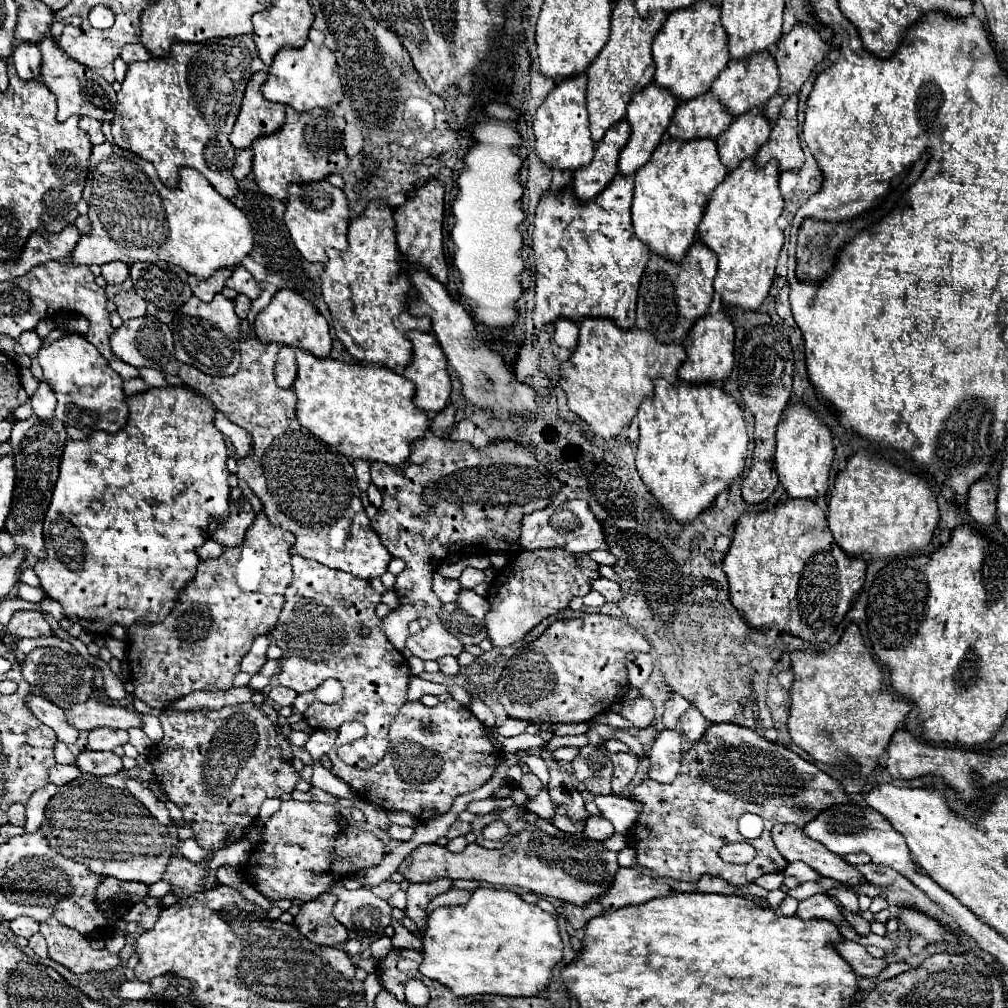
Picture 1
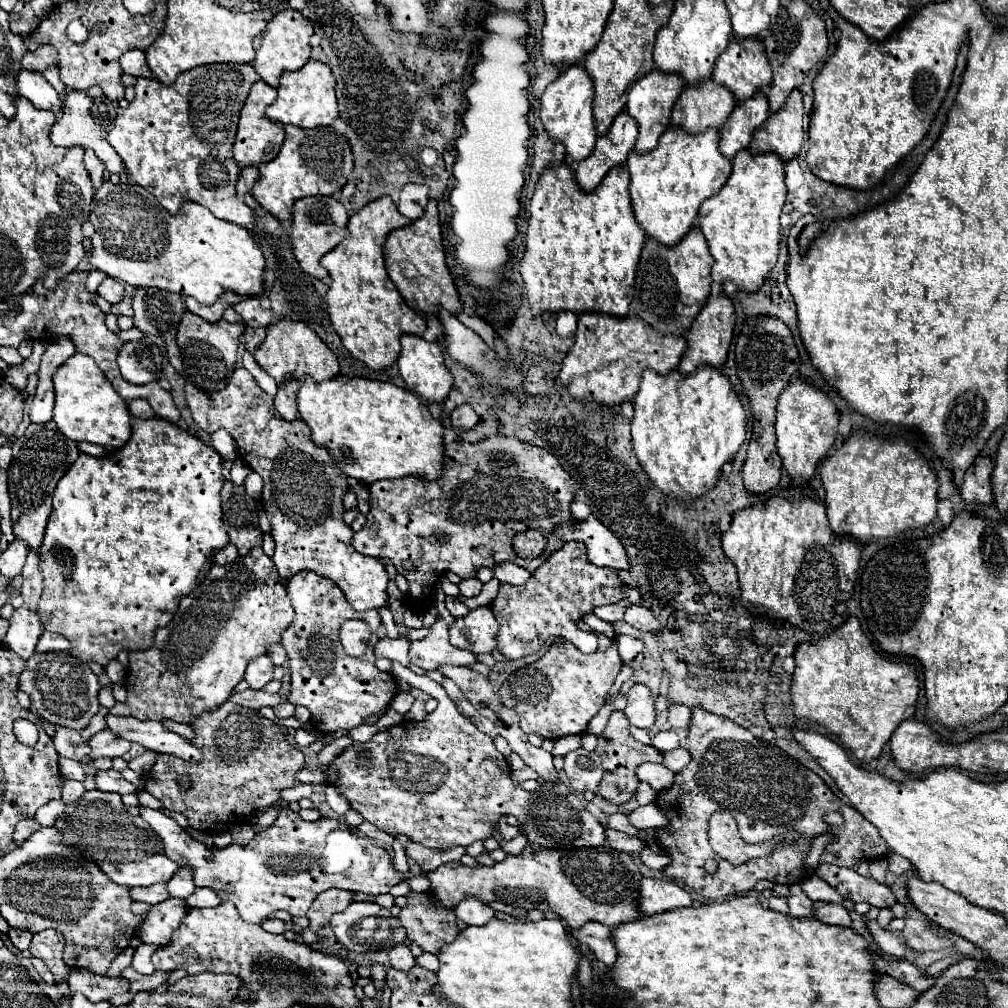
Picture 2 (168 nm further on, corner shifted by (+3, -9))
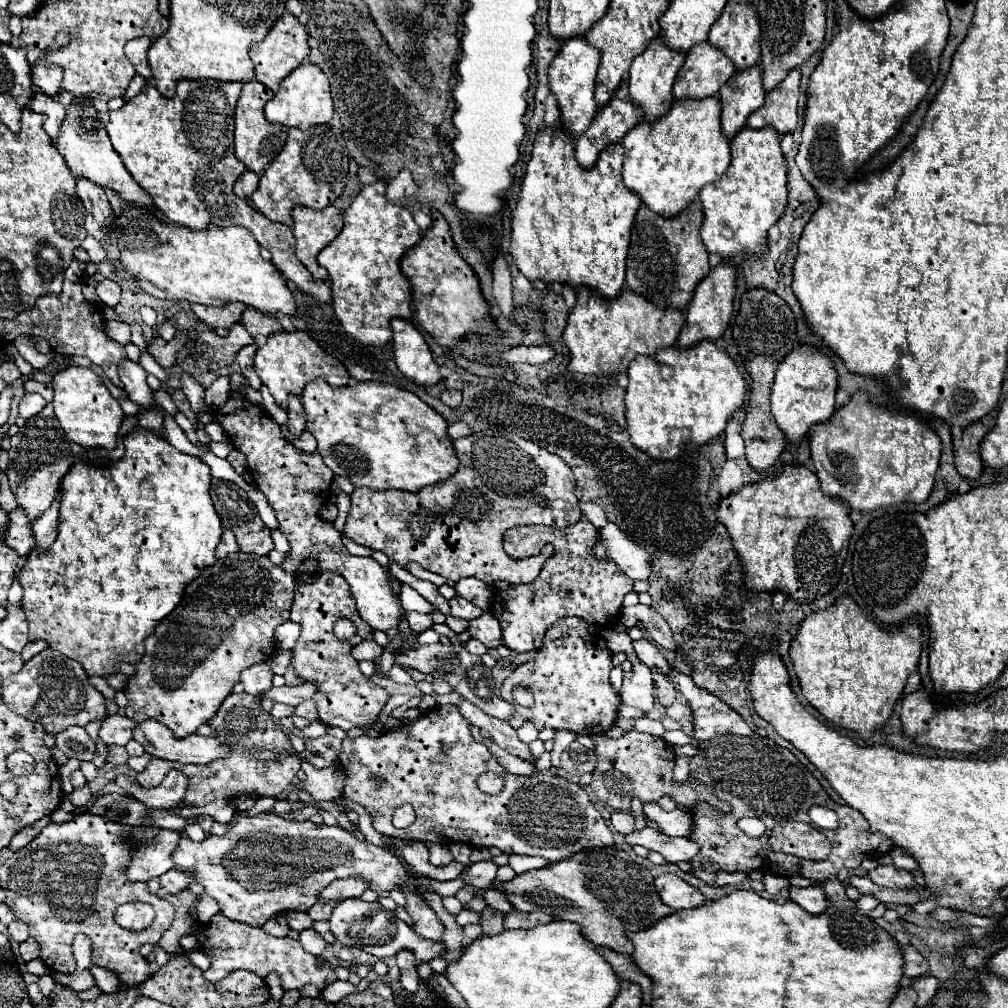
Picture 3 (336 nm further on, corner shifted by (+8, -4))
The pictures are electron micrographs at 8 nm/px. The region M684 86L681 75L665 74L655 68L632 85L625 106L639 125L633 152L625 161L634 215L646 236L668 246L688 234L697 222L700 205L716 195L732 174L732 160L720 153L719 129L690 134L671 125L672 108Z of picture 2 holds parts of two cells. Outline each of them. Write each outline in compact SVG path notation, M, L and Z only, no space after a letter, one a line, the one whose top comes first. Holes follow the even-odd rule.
M655 68L644 77L638 79L628 92L625 111L631 118L636 119L639 125L638 138L633 152L648 153L658 144L658 140L671 125L671 114L674 103L676 103L682 88L685 86L684 79L678 74L665 74Z
M670 125L648 153L631 152L626 158L625 168L629 172L629 195L636 221L642 226L646 236L659 243L674 246L688 234L697 222L699 207L705 199L716 195L732 174L732 160L720 153L719 129L709 128L702 134L690 134L682 127Z

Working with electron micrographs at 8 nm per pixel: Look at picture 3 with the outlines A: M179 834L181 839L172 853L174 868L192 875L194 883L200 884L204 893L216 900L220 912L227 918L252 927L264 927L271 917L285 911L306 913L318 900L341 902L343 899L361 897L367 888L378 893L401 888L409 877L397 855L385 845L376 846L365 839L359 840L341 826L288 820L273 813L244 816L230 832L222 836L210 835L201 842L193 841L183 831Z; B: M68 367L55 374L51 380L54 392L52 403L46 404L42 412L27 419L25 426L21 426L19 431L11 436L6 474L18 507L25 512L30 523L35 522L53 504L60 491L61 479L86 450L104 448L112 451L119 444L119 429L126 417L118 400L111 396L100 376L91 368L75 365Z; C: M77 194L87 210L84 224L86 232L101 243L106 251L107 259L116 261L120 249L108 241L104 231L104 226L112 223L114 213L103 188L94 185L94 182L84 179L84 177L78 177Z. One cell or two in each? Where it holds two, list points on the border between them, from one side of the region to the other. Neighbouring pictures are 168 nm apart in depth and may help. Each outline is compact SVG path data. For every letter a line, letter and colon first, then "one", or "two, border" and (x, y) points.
A: two, border (368, 887), (360, 878), (337, 878), (331, 881), (317, 895), (318, 899)
B: two, border (52, 403), (54, 416), (63, 432), (86, 449)
C: one

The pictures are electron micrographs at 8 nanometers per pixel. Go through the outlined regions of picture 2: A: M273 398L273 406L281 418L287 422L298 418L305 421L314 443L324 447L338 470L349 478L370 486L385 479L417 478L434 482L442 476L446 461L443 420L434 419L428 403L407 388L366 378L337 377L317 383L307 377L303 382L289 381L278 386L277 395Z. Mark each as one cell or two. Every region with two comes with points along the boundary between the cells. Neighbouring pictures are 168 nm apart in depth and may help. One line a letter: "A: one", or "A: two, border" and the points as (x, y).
A: two, border (301, 382), (296, 393), (296, 404), (300, 417)

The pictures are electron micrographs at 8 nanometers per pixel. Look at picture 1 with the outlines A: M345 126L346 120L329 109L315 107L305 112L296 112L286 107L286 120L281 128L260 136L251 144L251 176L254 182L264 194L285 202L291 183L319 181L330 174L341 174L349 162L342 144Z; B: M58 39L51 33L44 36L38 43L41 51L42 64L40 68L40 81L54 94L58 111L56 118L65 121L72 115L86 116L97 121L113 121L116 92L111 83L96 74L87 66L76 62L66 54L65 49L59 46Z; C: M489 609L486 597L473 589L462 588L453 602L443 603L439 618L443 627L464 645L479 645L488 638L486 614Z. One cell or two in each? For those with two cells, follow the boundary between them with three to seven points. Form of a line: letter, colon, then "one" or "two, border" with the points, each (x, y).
A: one
B: one
C: one

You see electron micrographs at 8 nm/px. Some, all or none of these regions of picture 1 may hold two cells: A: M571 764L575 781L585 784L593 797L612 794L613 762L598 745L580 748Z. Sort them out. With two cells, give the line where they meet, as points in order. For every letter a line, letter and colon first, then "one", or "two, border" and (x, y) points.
A: one

